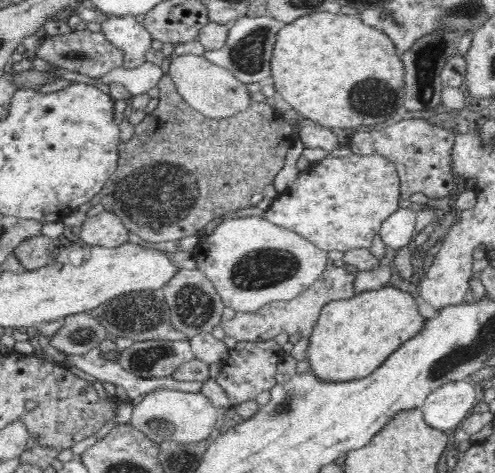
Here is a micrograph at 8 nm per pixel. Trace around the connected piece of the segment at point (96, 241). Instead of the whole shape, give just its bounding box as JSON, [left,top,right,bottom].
[80,210,128,248]

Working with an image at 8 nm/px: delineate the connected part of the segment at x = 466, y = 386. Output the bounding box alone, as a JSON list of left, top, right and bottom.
[421,378,476,432]

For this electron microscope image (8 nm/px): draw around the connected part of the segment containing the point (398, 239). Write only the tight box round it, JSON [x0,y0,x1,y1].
[379,207,417,250]

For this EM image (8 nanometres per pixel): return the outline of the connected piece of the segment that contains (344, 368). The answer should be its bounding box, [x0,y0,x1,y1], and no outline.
[308,287,424,382]

